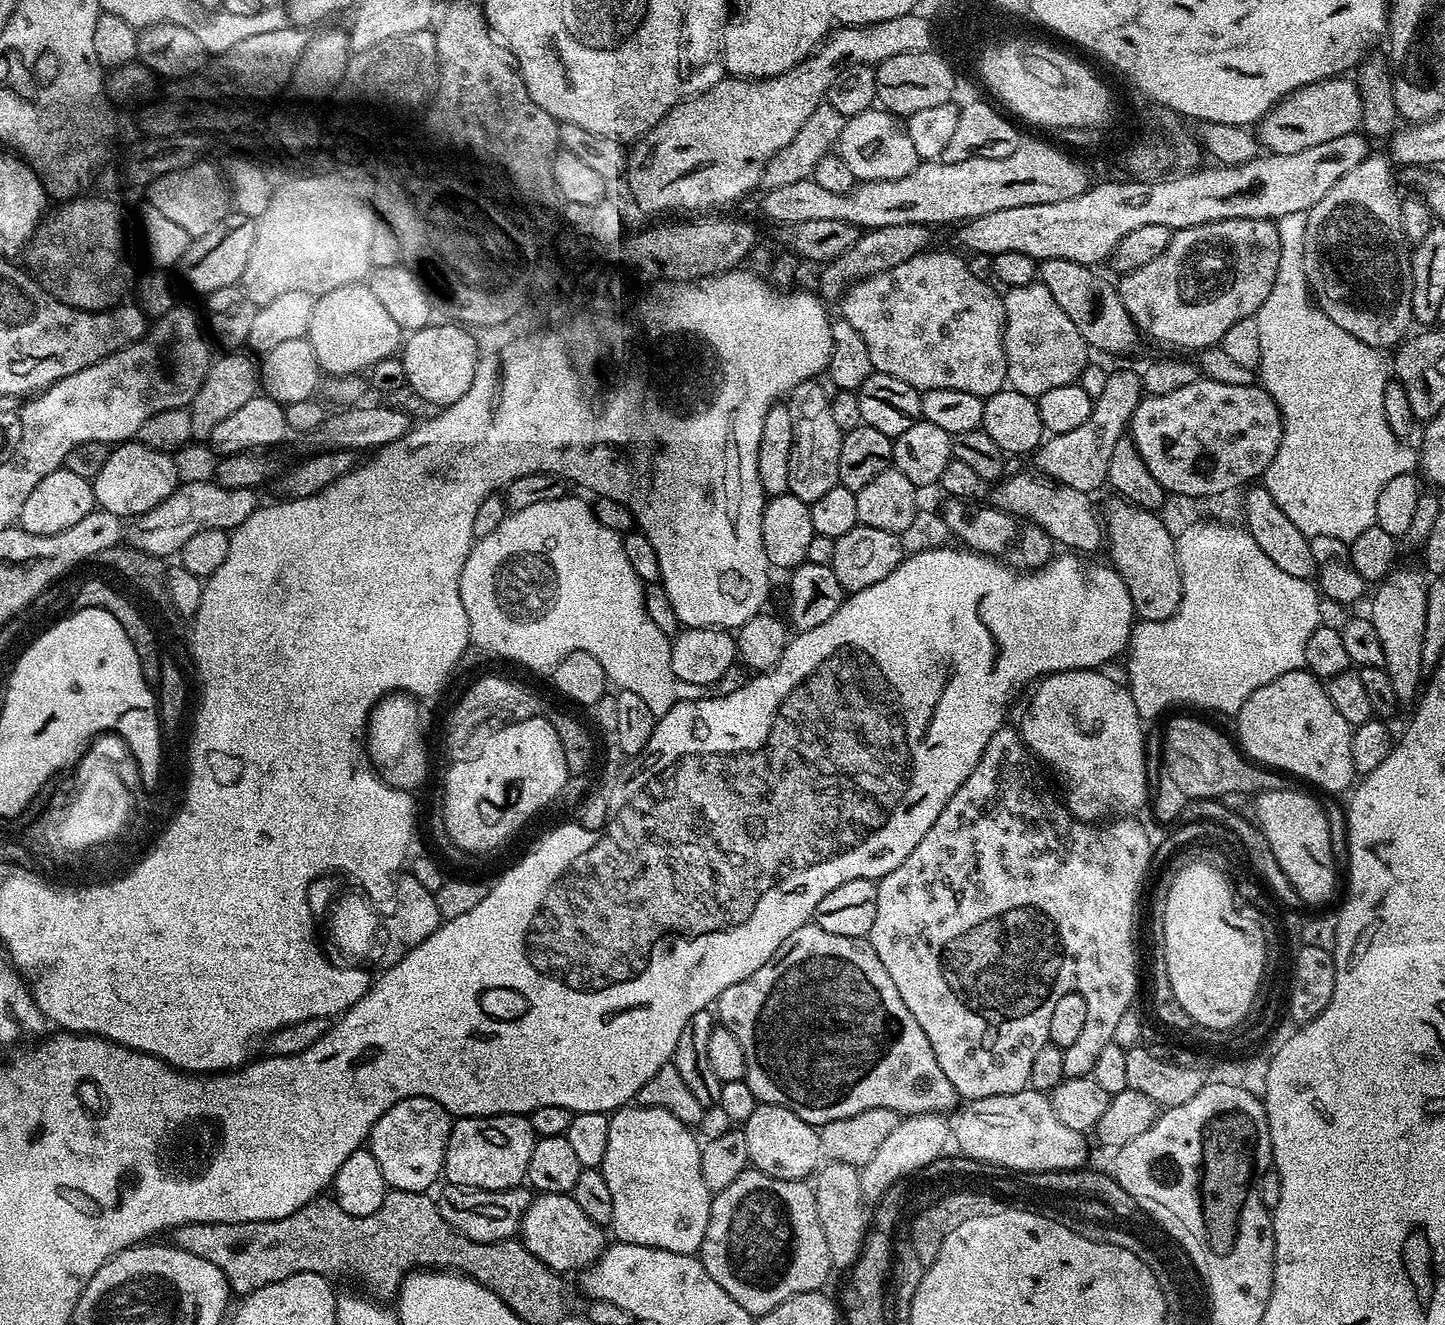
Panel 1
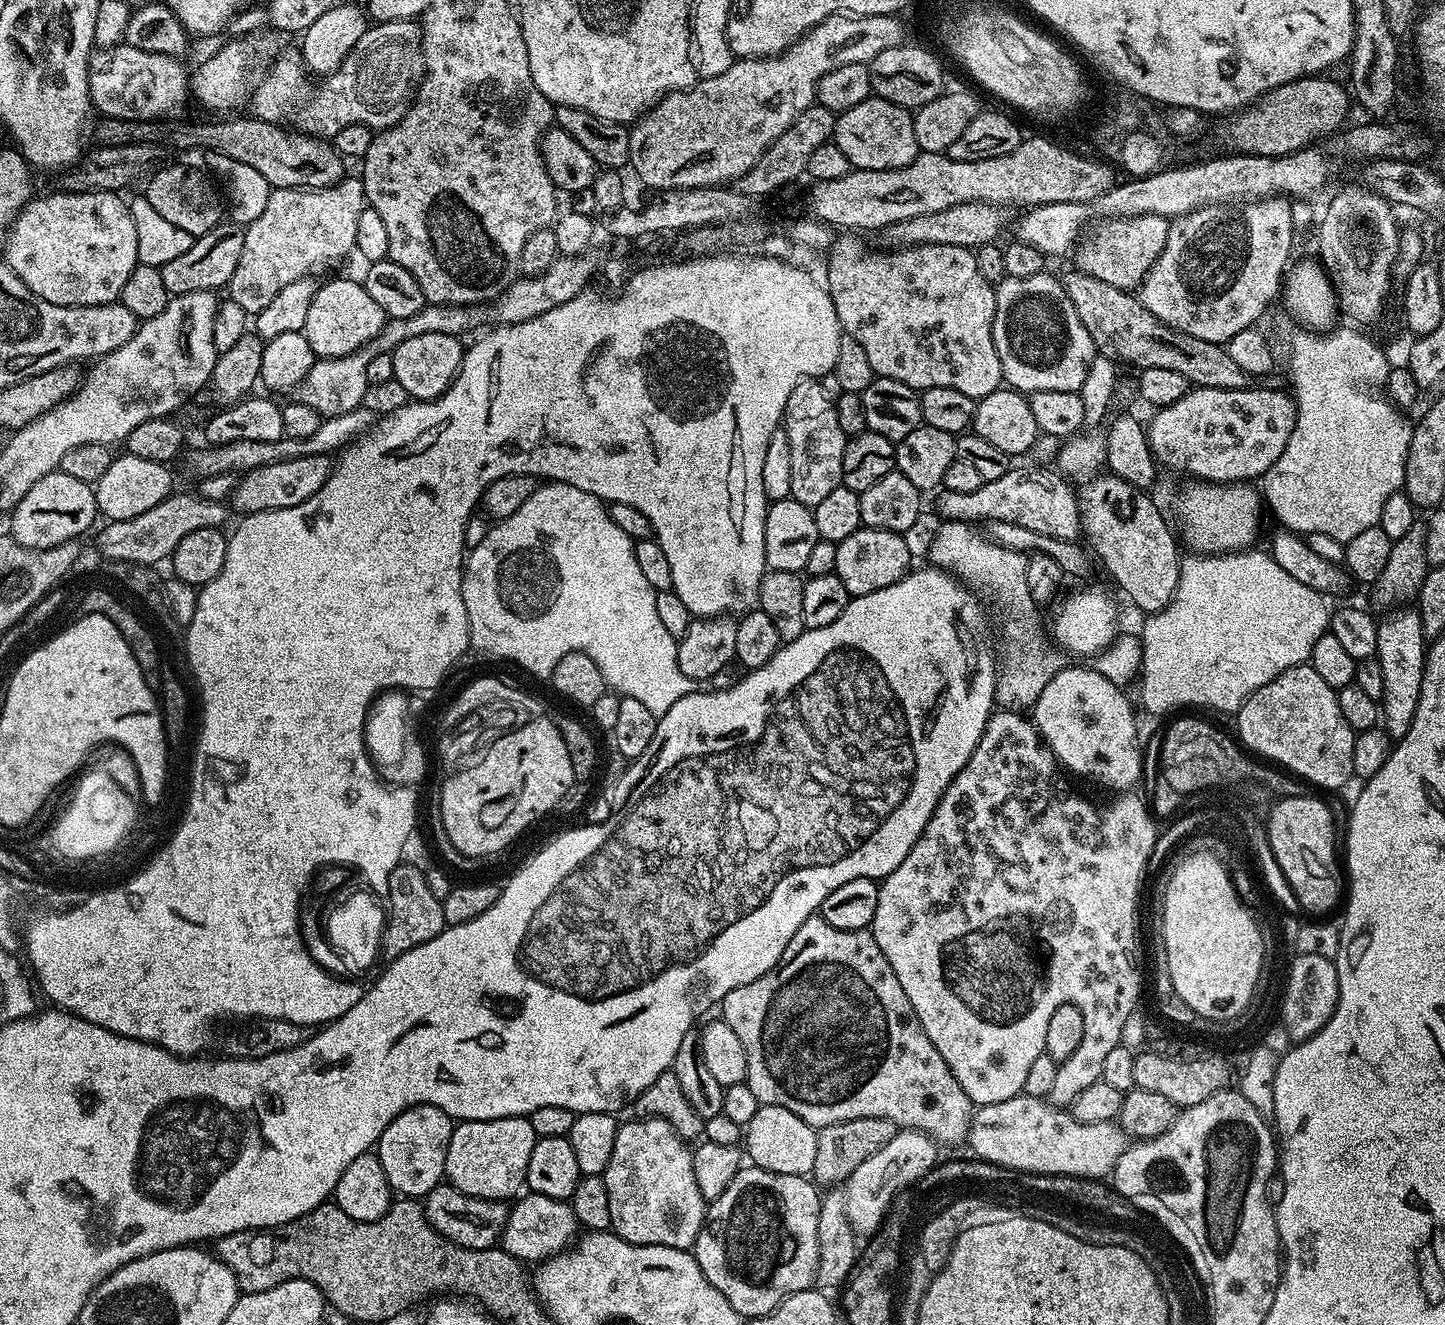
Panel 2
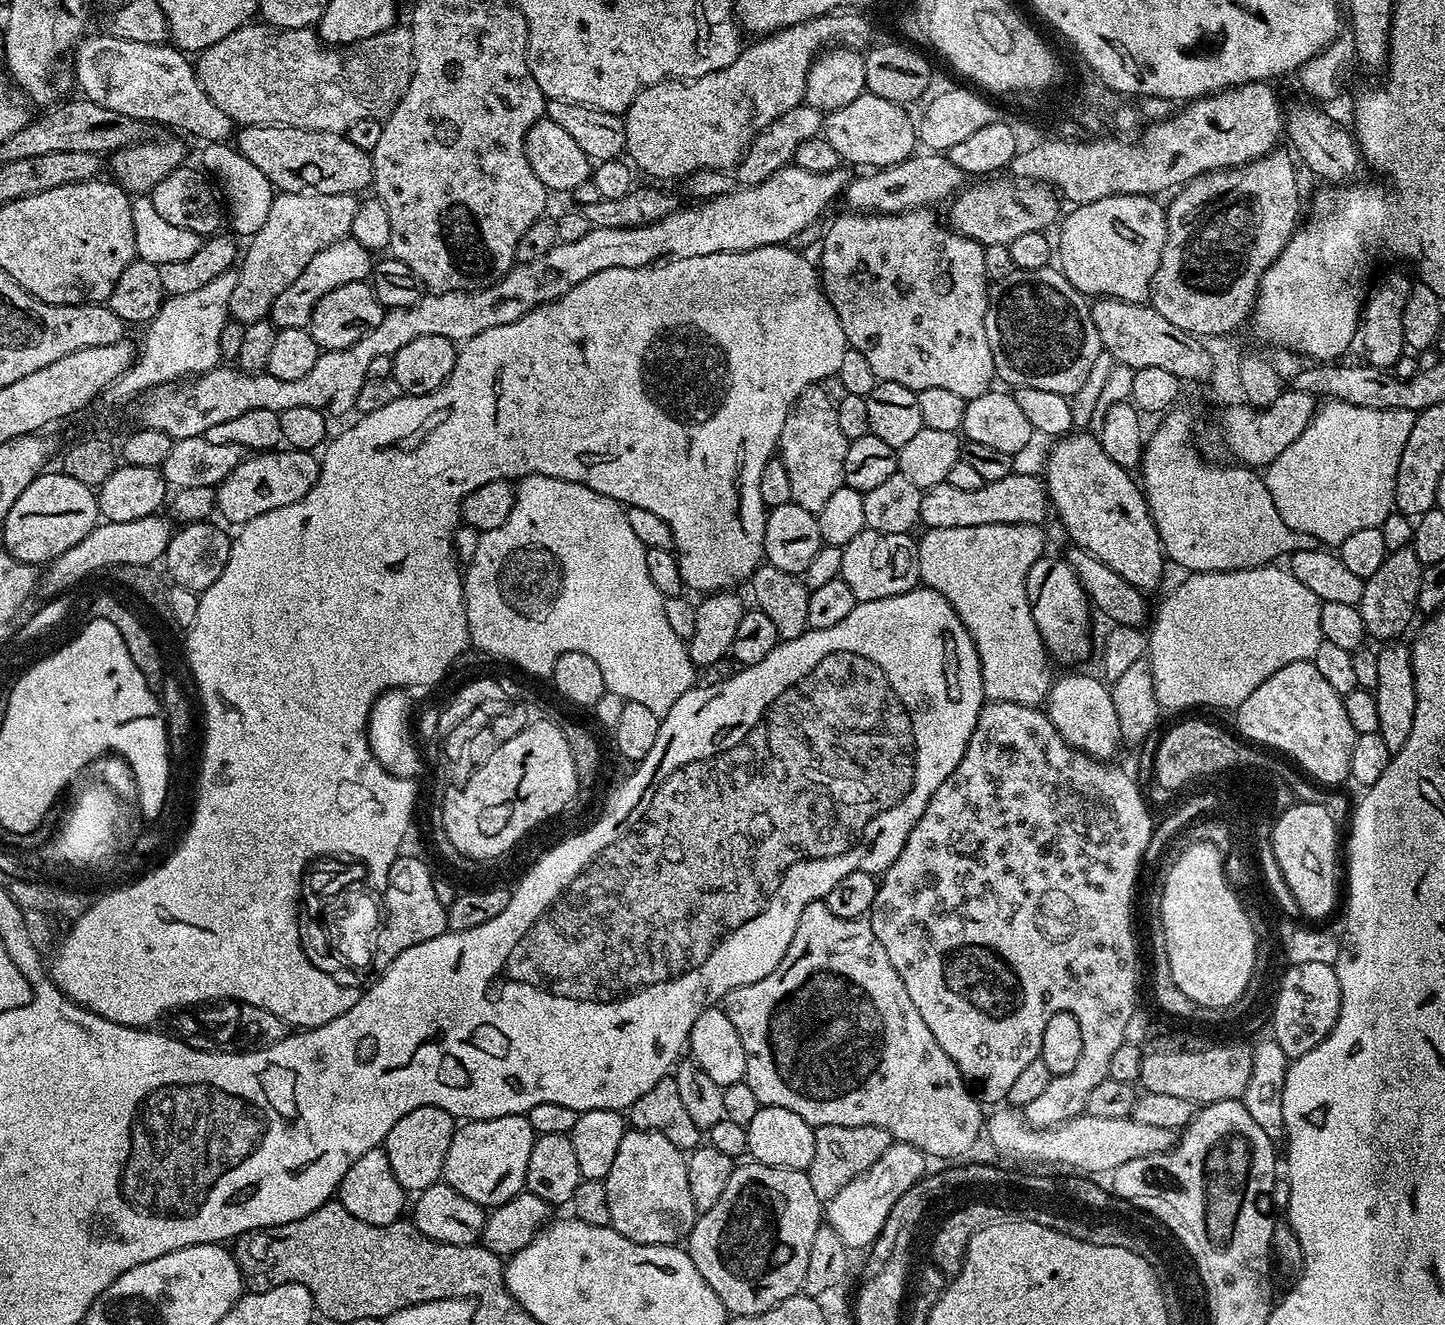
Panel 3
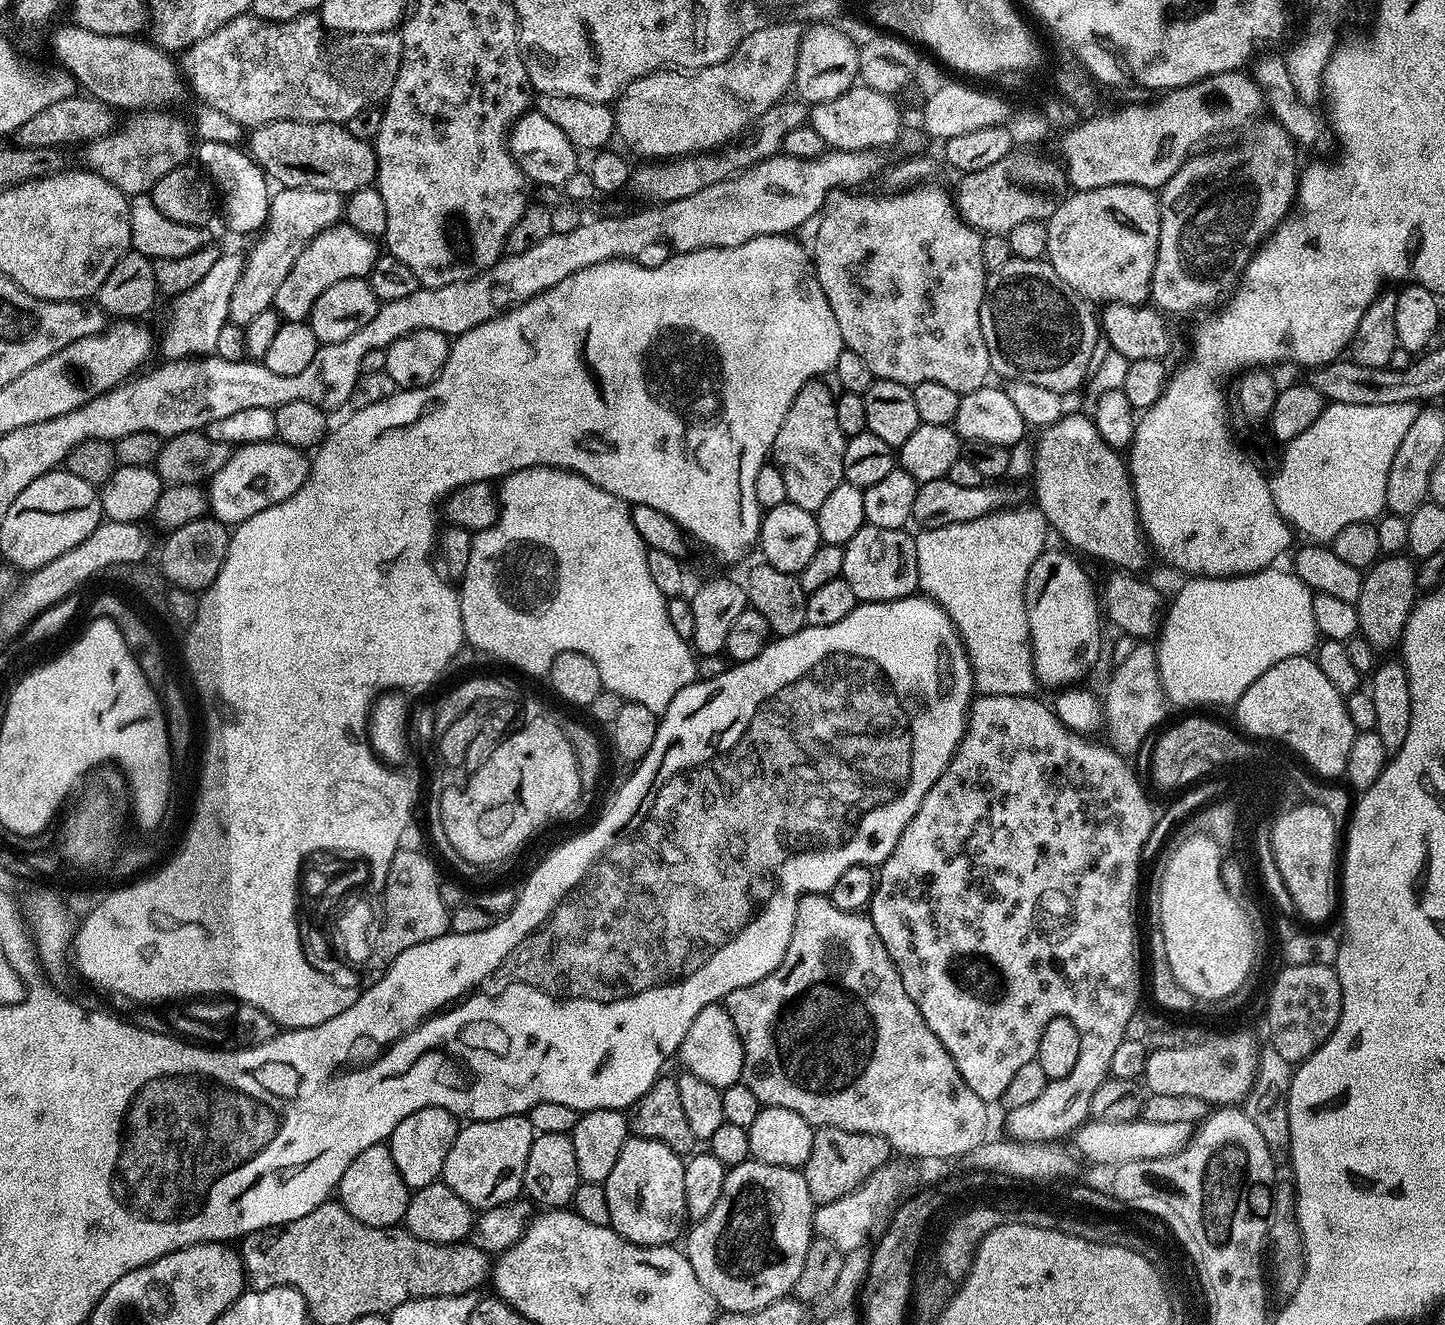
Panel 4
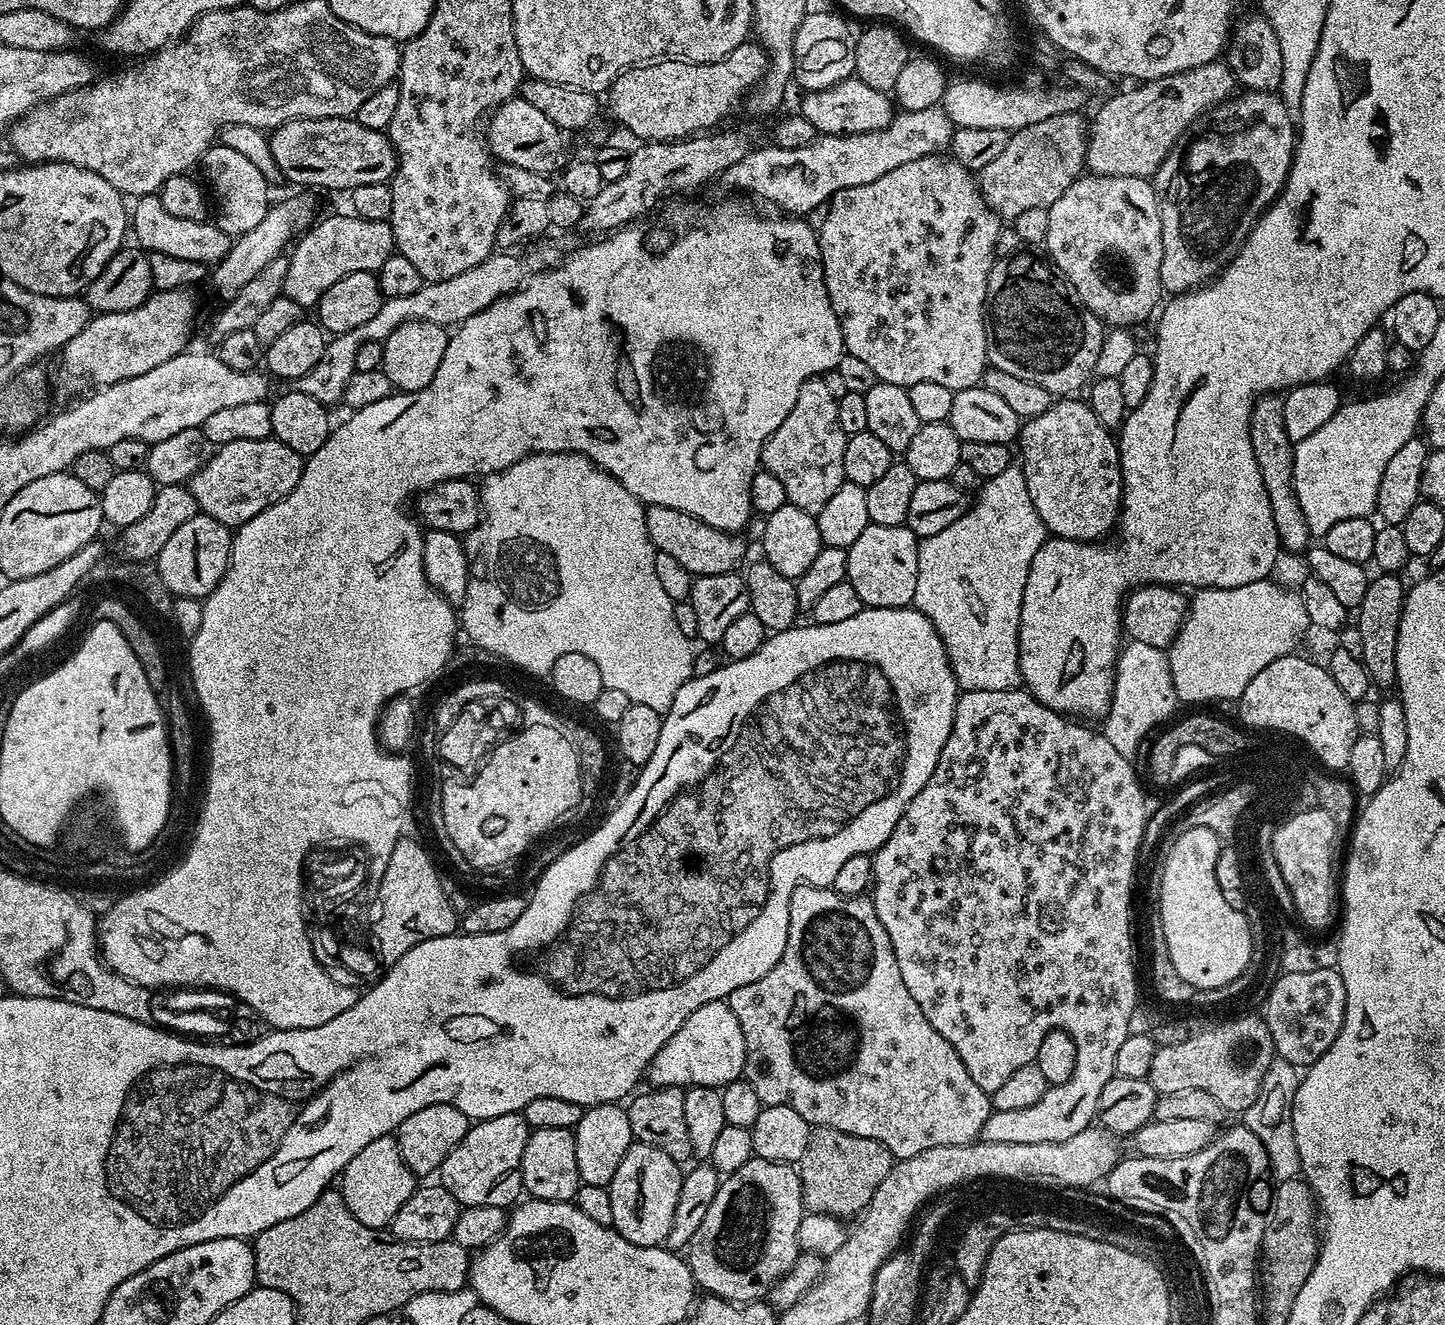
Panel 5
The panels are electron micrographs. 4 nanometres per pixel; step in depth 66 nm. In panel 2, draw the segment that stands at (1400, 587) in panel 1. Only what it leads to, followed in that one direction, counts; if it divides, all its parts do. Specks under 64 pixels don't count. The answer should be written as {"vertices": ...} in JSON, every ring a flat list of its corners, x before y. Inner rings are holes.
{"vertices":[[1401,606,1389,611,1385,620,1377,623,1378,646,1375,658,1382,668,1382,727,1393,742,1400,740,1410,722,1414,722,1414,710,1418,710,1418,698,1422,694,1422,674,1426,655,1426,637,1417,609]]}

